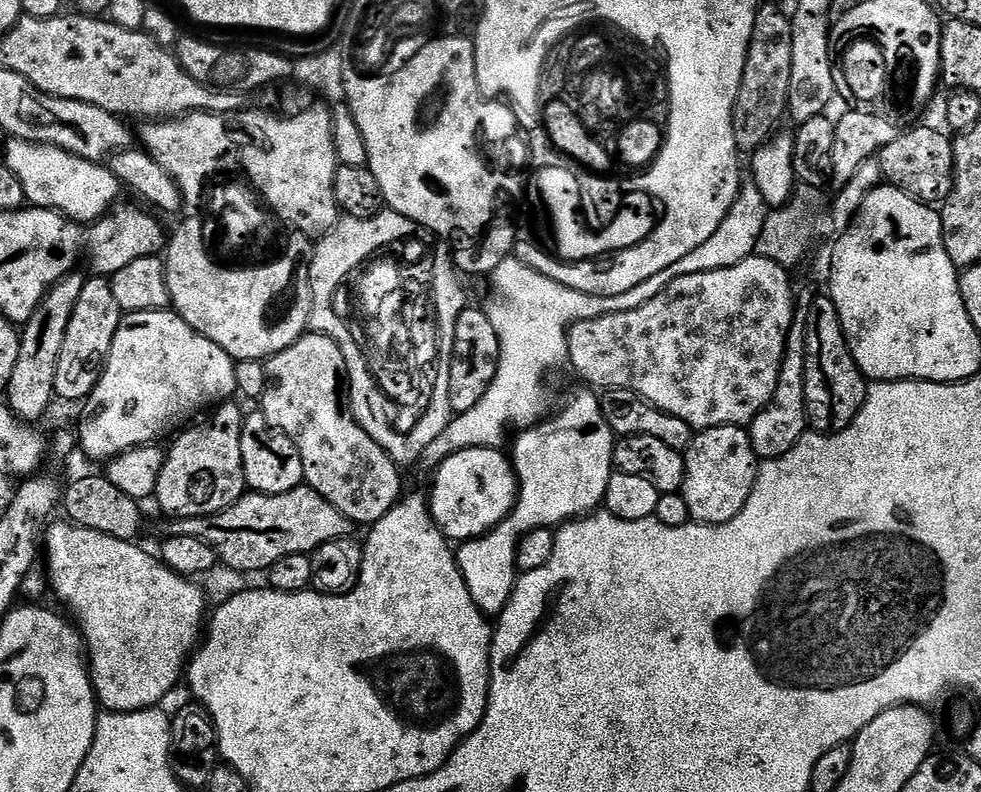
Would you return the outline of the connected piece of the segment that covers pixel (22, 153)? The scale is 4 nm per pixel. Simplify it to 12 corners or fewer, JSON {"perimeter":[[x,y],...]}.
{"perimeter":[[15,138],[2,162],[29,205],[88,226],[117,203],[103,163]]}

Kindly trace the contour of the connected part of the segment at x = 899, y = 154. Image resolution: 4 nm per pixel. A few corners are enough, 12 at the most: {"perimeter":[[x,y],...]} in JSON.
{"perimeter":[[912,126],[878,153],[891,187],[940,206],[952,192],[947,131]]}

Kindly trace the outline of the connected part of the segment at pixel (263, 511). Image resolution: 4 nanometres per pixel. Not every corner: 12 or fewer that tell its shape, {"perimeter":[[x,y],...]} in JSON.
{"perimeter":[[307,486],[249,491],[214,516],[171,521],[236,572],[352,536]]}

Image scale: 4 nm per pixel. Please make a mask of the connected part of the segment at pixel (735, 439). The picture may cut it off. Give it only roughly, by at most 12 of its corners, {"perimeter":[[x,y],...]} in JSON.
{"perimeter":[[747,427],[697,431],[684,453],[692,520],[730,522],[760,464]]}

